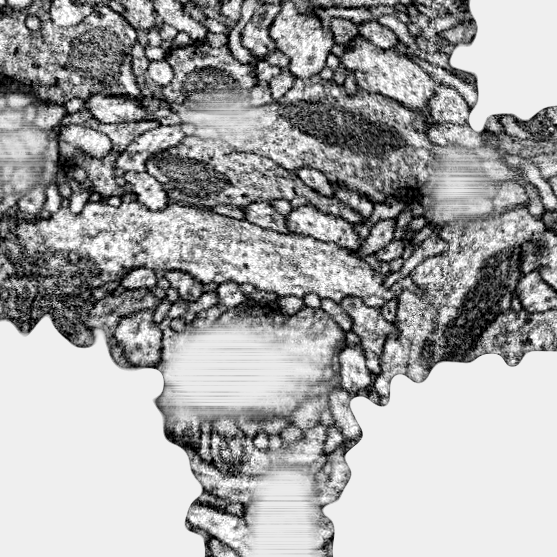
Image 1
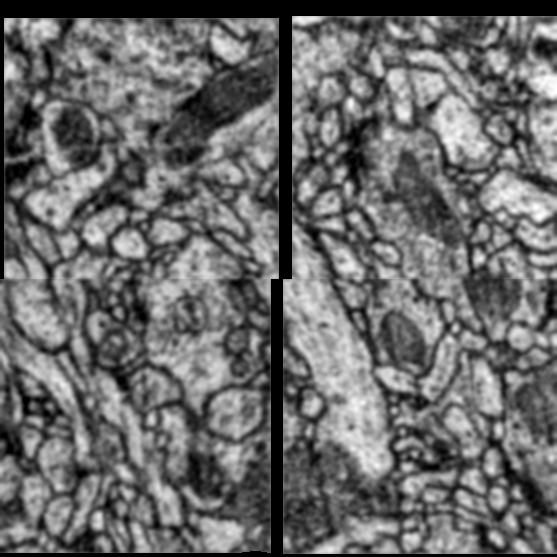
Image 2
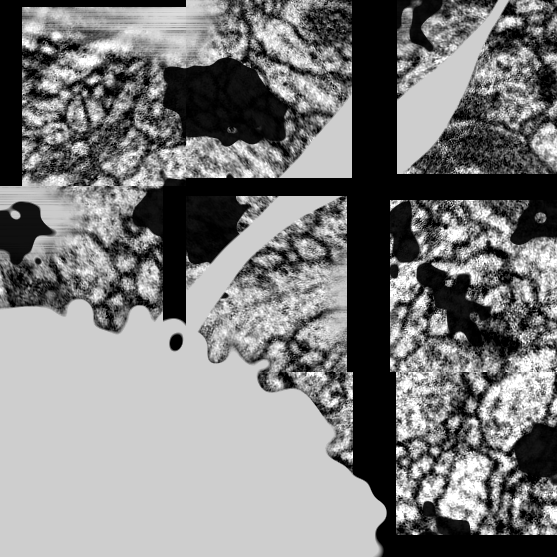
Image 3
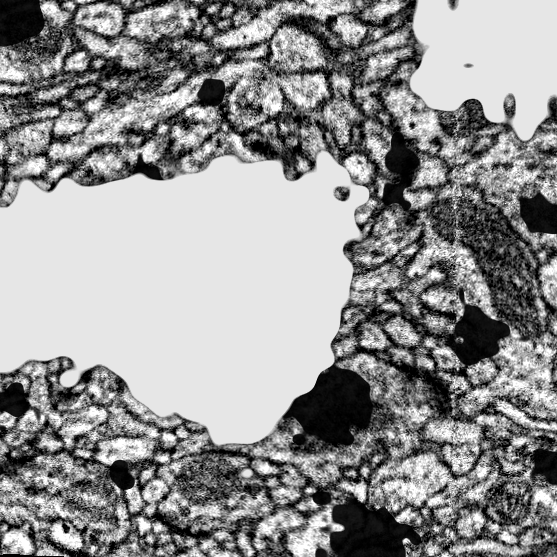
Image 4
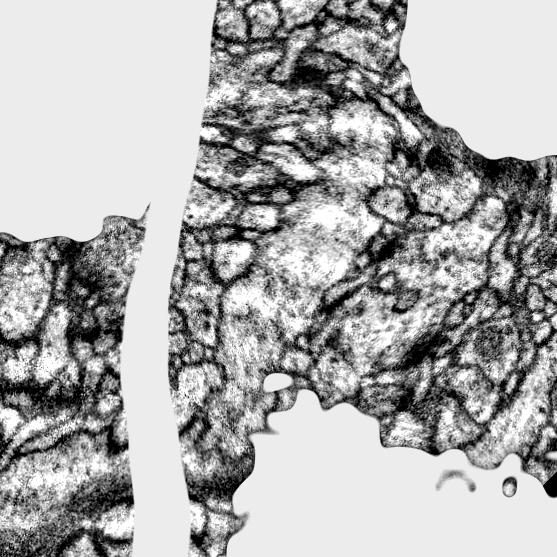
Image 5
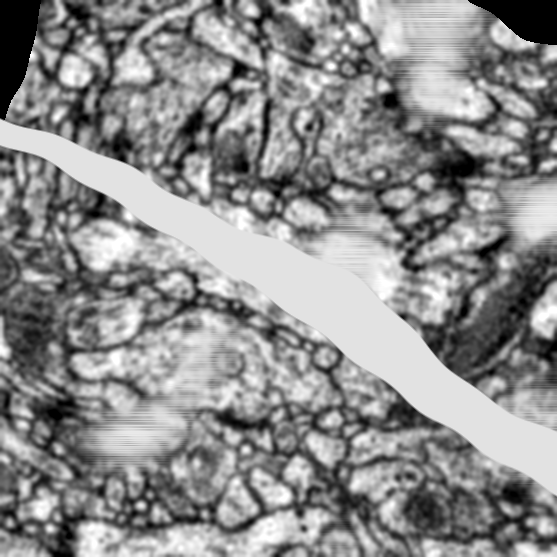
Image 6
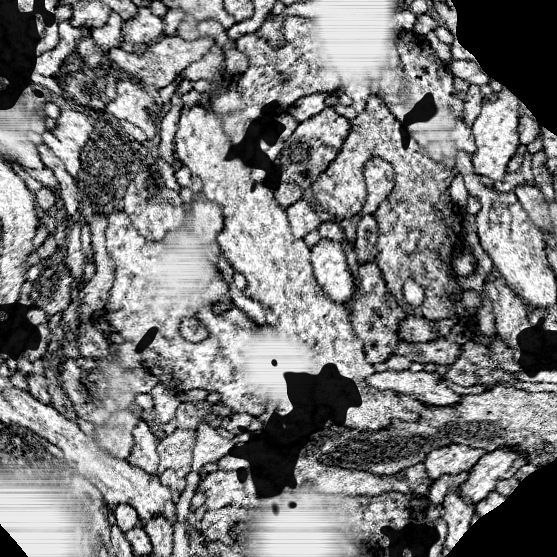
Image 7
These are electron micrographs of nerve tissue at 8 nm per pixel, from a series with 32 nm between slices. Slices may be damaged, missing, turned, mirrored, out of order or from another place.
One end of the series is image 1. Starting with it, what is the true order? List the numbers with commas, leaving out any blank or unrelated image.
1, 2, 4, 3, 6, 7, 5

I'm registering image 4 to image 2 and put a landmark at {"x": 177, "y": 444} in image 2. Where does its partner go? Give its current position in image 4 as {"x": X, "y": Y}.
{"x": 123, "y": 160}

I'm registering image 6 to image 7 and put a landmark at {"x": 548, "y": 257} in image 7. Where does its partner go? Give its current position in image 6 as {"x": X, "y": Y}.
{"x": 475, "y": 84}

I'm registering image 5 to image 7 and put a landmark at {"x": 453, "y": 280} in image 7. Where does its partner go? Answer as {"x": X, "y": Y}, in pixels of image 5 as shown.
{"x": 94, "y": 299}

